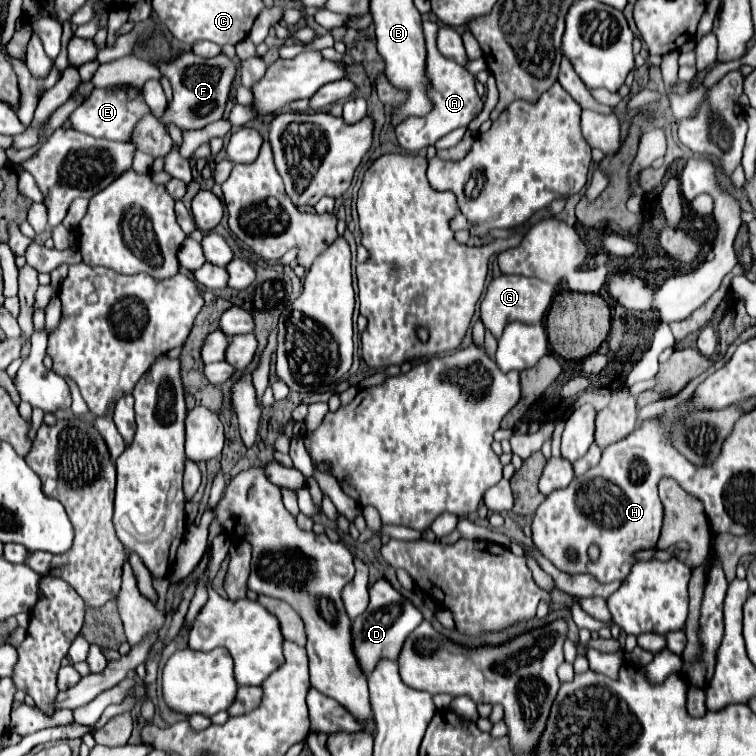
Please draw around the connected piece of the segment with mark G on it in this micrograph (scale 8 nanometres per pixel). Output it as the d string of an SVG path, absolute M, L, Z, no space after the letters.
M498 276L490 282L484 300L480 304L480 320L486 330L494 334L494 338L500 338L502 330L510 322L524 322L524 324L540 324L544 318L544 312L548 310L554 296L554 288L548 282L536 280L536 278L524 278L524 276Z

